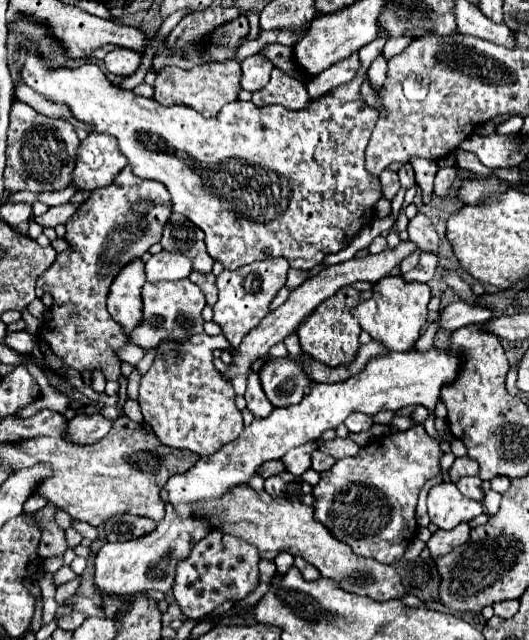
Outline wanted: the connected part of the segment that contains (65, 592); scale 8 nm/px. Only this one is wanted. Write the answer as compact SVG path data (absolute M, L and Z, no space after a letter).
M79 577L73 579L73 581L69 581L69 583L65 583L65 585L61 585L61 587L57 587L57 593L55 593L57 605L63 605L69 597L73 597L75 591L77 591L77 587L79 587Z

